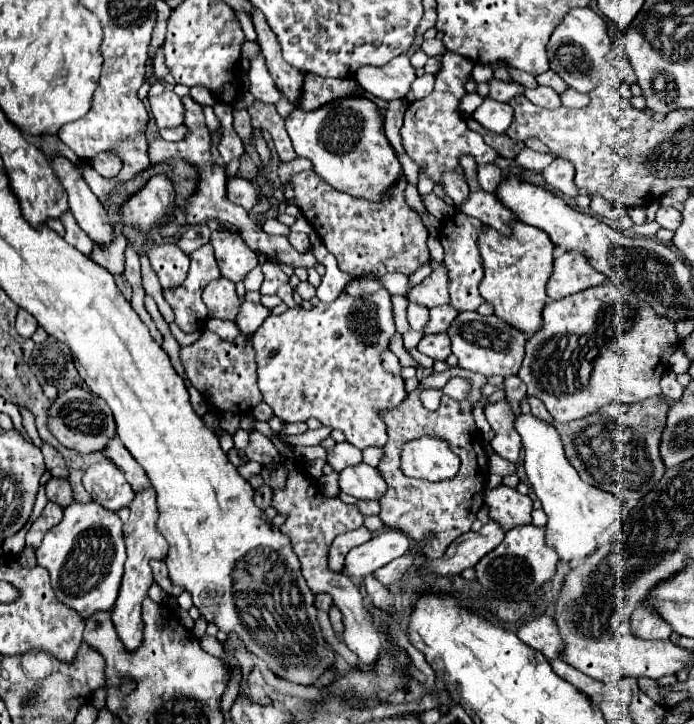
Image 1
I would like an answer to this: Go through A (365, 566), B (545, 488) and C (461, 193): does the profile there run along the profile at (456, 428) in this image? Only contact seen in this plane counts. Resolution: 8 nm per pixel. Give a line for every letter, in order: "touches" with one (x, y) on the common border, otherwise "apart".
A: touches (400, 530)
B: apart
C: apart

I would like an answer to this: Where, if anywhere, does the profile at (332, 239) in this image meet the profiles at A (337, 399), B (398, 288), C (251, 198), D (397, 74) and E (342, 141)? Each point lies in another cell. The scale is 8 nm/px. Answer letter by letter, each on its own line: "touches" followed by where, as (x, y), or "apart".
A: touches (367, 273)
B: touches (395, 272)
C: apart
D: apart
E: touches (353, 194)

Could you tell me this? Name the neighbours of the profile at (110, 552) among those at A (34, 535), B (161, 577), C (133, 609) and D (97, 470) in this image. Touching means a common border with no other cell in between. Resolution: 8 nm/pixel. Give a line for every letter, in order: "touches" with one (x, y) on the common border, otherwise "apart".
A: touches (50, 529)
B: apart
C: touches (123, 566)
D: touches (103, 506)

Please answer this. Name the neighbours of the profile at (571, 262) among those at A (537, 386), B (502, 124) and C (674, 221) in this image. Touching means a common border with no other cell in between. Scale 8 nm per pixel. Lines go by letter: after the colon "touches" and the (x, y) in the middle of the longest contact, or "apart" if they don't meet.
A: touches (578, 291)
B: apart
C: apart

